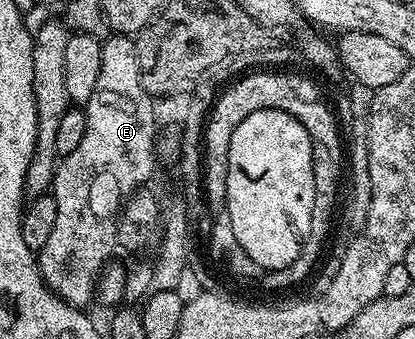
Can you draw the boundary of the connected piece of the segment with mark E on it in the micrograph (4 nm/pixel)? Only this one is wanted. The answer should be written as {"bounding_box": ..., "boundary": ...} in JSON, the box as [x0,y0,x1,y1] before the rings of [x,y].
{"bounding_box":[37,34,157,306],"boundary":[[[113,34],[108,37],[101,45],[101,53],[103,54],[103,62],[99,66],[99,82],[95,82],[95,94],[91,94],[89,103],[84,105],[83,111],[86,116],[86,133],[83,134],[83,140],[79,144],[79,148],[67,154],[58,163],[53,173],[53,187],[51,195],[58,204],[58,217],[55,219],[55,226],[52,227],[51,238],[47,244],[43,246],[37,256],[37,266],[41,270],[41,276],[45,280],[45,285],[55,293],[60,300],[66,304],[74,306],[85,306],[89,299],[94,299],[98,281],[105,272],[108,261],[112,258],[113,252],[118,251],[117,246],[117,217],[125,203],[138,188],[144,188],[150,183],[149,179],[153,176],[153,167],[157,164],[157,152],[153,149],[153,143],[157,140],[157,116],[153,113],[154,97],[149,95],[149,91],[143,86],[141,75],[139,74],[139,58],[137,57],[136,43],[130,37],[120,34]]]}

